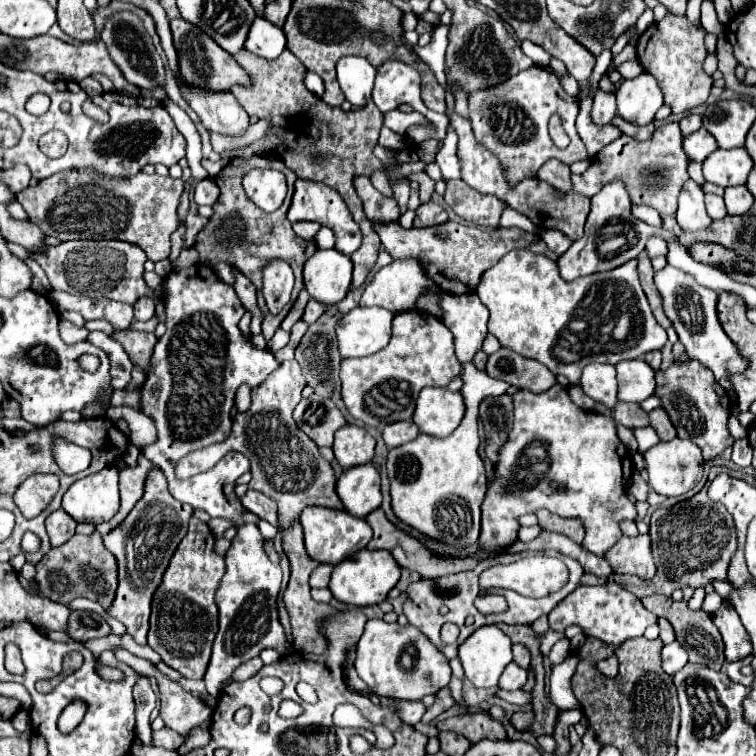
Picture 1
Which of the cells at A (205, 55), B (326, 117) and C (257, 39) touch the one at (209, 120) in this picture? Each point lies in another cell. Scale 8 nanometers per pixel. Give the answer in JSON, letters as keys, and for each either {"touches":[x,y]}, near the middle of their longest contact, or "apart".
{"A":{"touches":[204,87]},"B":{"touches":[239,103]},"C":"apart"}

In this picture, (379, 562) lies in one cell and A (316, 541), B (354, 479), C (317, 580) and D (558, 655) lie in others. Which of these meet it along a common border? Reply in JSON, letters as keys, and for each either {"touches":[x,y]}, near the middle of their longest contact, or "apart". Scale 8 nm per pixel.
{"A":{"touches":[349,555]},"B":"apart","C":{"touches":[330,575]},"D":"apart"}

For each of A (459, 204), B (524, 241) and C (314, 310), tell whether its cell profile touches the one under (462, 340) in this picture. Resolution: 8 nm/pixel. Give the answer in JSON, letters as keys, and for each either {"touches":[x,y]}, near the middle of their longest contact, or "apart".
{"A":"apart","B":{"touches":[457,295]},"C":"apart"}

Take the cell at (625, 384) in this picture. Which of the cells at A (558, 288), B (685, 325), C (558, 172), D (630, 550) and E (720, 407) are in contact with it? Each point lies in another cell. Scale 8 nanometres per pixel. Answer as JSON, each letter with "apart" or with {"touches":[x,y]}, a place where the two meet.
{"A":{"touches":[628,359]},"B":"apart","C":"apart","D":"apart","E":{"touches":[654,382]}}

